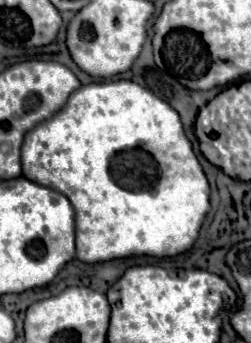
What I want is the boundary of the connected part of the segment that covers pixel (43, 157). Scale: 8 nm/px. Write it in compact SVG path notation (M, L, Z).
M134 81L82 85L50 119L28 131L22 145L22 175L64 193L76 211L76 257L98 263L134 255L174 257L188 251L210 209L208 179L184 135L178 113Z

